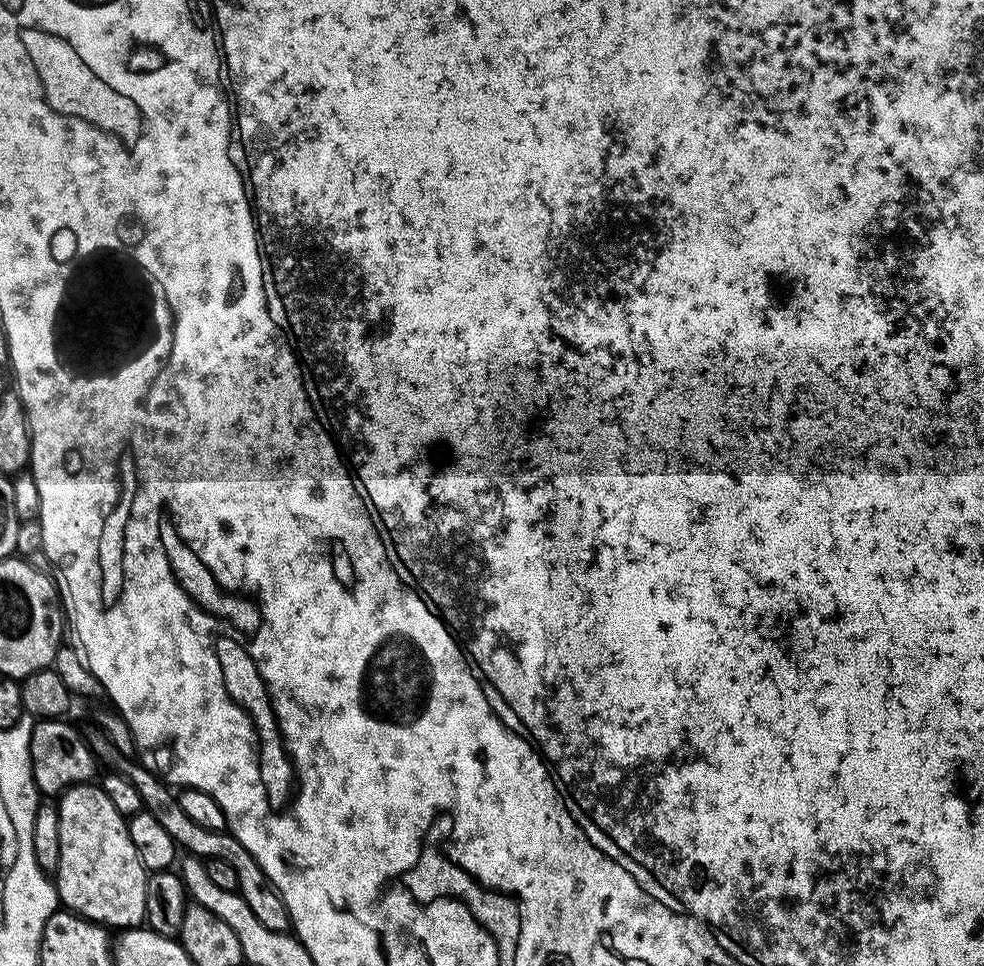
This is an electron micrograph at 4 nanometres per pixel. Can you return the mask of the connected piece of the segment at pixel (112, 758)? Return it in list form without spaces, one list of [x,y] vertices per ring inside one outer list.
[[[98,726],[91,727],[88,729],[85,727],[82,735],[84,741],[88,743],[92,755],[96,757],[101,765],[109,764],[112,767],[109,769],[113,773],[124,776],[136,787],[140,795],[141,805],[147,812],[154,814],[154,818],[158,818],[158,822],[167,830],[170,838],[174,838],[176,845],[183,849],[185,853],[199,856],[204,860],[222,858],[222,862],[234,866],[234,874],[238,874],[239,894],[246,902],[246,906],[250,906],[250,910],[254,910],[254,918],[258,918],[258,922],[262,922],[262,926],[266,926],[266,930],[288,932],[290,921],[286,906],[282,902],[278,890],[270,882],[270,878],[266,878],[262,866],[258,866],[258,862],[250,854],[250,850],[246,850],[246,846],[242,846],[242,842],[238,842],[232,836],[232,833],[227,830],[219,832],[218,830],[206,830],[206,826],[198,826],[198,822],[193,822],[182,811],[180,801],[174,795],[173,789],[157,773],[145,768],[143,764],[135,759],[123,756],[116,745],[110,742],[110,738],[102,729]]]

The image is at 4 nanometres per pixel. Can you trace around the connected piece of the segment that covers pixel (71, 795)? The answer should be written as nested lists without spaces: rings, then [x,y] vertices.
[[[99,783],[75,784],[67,788],[58,797],[58,866],[54,873],[54,883],[59,896],[59,903],[69,912],[103,924],[112,930],[139,928],[145,923],[146,914],[146,882],[149,873],[144,871],[138,858],[138,850],[134,850],[134,842],[130,842],[127,819],[118,810],[114,810],[114,802],[106,798],[103,787]]]

